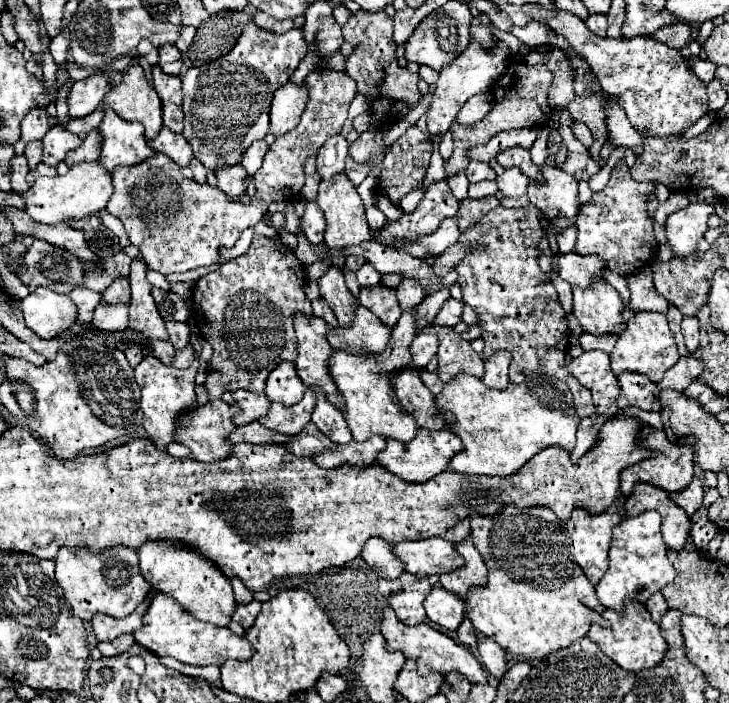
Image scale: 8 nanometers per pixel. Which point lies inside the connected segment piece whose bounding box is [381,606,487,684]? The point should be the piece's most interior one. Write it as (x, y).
(434, 652)

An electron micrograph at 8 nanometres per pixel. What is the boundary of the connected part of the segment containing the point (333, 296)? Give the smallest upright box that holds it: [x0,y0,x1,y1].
[317,266,359,324]

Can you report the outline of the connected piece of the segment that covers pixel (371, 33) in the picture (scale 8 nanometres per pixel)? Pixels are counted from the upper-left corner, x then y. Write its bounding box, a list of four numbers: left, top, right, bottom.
[343,12,421,108]

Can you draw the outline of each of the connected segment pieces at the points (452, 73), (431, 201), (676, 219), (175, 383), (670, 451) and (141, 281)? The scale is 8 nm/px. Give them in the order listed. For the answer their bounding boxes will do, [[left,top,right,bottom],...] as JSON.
[[427,42,511,136],[381,180,459,244],[665,202,713,258],[135,350,199,448],[621,430,695,496],[129,258,169,340]]

